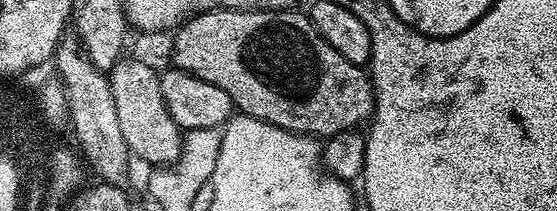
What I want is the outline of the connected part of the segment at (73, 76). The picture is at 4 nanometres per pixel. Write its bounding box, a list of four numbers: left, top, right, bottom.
[53,35,129,185]

